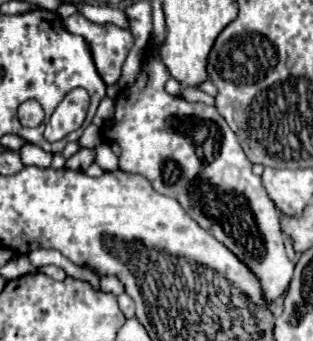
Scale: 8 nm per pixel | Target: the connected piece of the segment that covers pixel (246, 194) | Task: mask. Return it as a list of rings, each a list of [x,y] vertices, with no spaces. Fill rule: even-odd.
[[[150,43],[142,73],[134,87],[118,95],[116,113],[104,125],[104,137],[120,145],[122,171],[140,173],[156,191],[174,197],[200,227],[210,231],[230,251],[236,251],[260,275],[264,295],[274,301],[294,273],[294,263],[284,253],[278,209],[264,191],[262,179],[252,173],[252,163],[216,107],[188,103],[164,91],[170,73],[158,51],[160,47]]]

